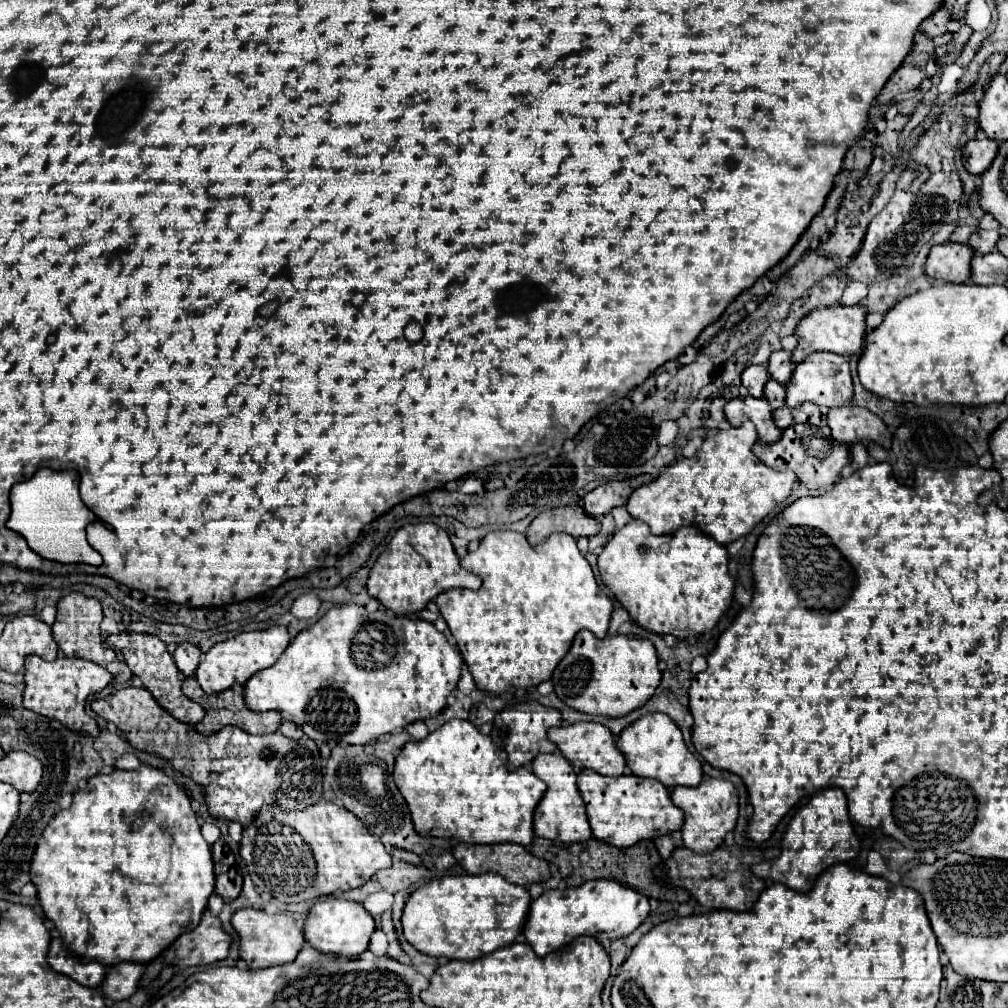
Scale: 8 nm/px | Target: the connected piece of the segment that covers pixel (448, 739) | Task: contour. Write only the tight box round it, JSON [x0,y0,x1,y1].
[393,719,547,847]

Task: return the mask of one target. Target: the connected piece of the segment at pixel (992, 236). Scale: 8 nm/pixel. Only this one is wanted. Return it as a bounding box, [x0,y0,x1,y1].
[969,231,999,253]

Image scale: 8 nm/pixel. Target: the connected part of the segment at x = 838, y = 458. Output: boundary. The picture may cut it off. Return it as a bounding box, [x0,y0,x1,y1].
[753,425,849,489]

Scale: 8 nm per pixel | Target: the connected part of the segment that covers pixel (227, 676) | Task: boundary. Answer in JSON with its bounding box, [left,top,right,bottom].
[195,625,291,693]

